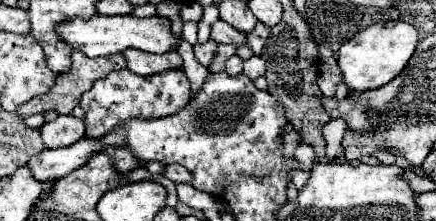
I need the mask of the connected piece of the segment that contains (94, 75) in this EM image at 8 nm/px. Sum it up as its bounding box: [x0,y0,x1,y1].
[17,51,127,119]

